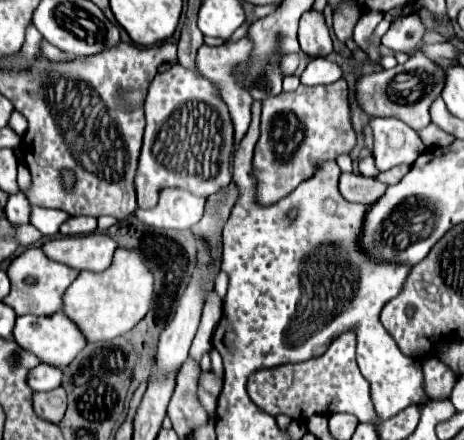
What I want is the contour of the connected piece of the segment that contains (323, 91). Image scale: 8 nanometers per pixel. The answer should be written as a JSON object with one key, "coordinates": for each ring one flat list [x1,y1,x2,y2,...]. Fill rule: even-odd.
{"coordinates":[[338,79,330,85,300,85,296,91,268,97,262,101,262,135,254,153,254,175,258,177,256,199,262,205,276,203,308,179,316,165,350,153,356,133,350,123,348,85]]}

